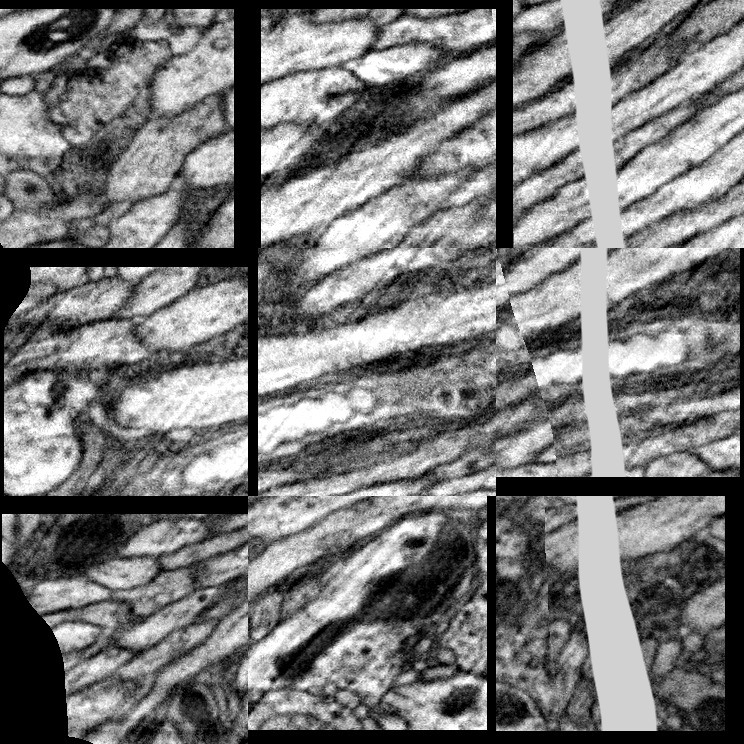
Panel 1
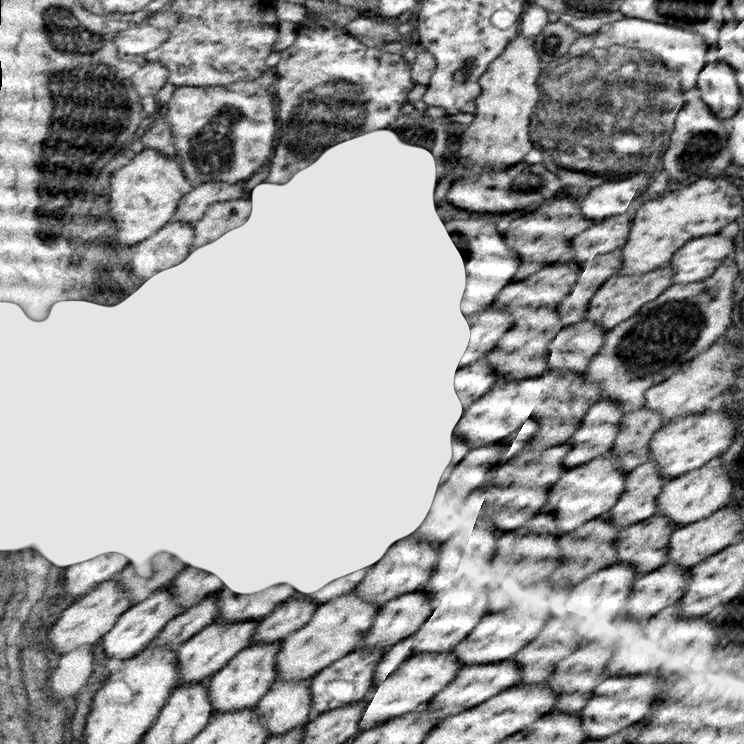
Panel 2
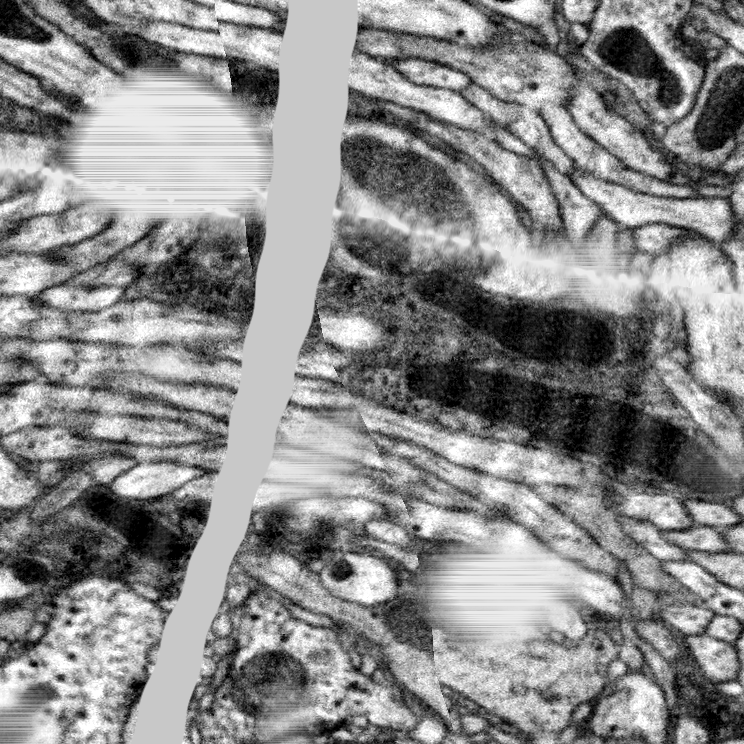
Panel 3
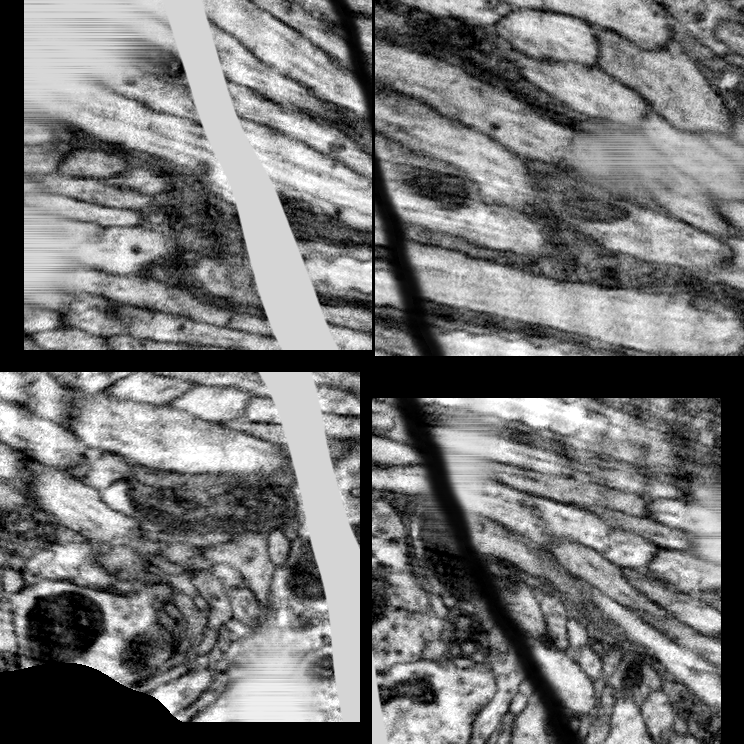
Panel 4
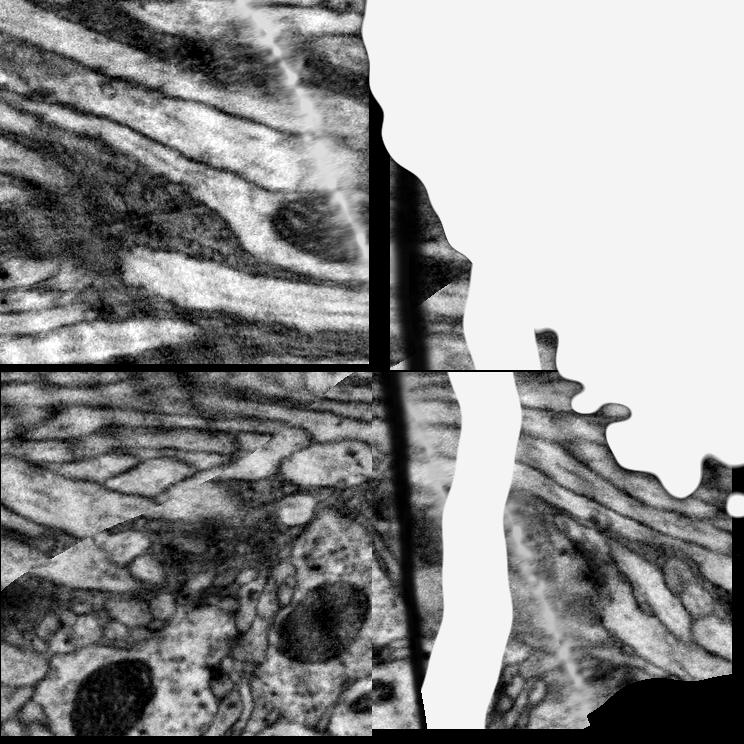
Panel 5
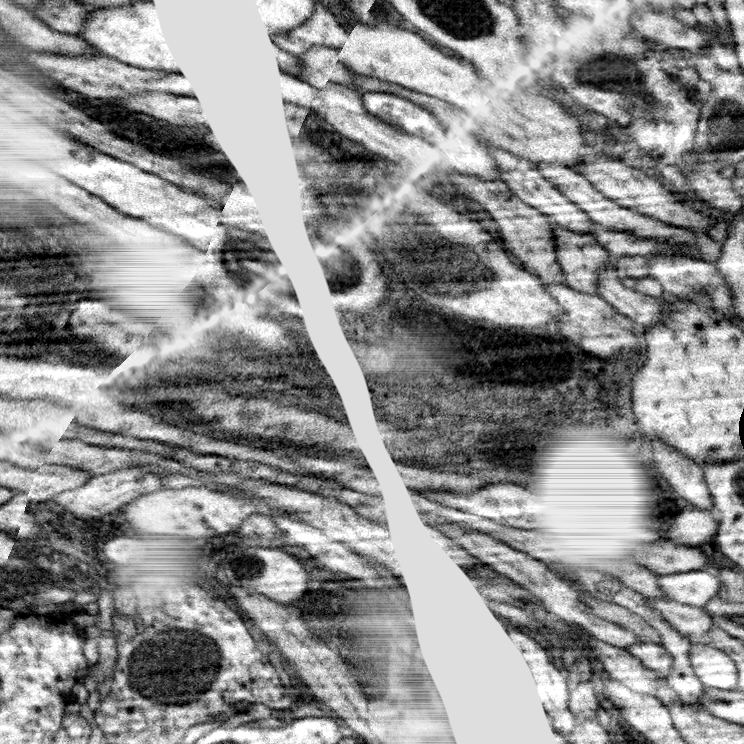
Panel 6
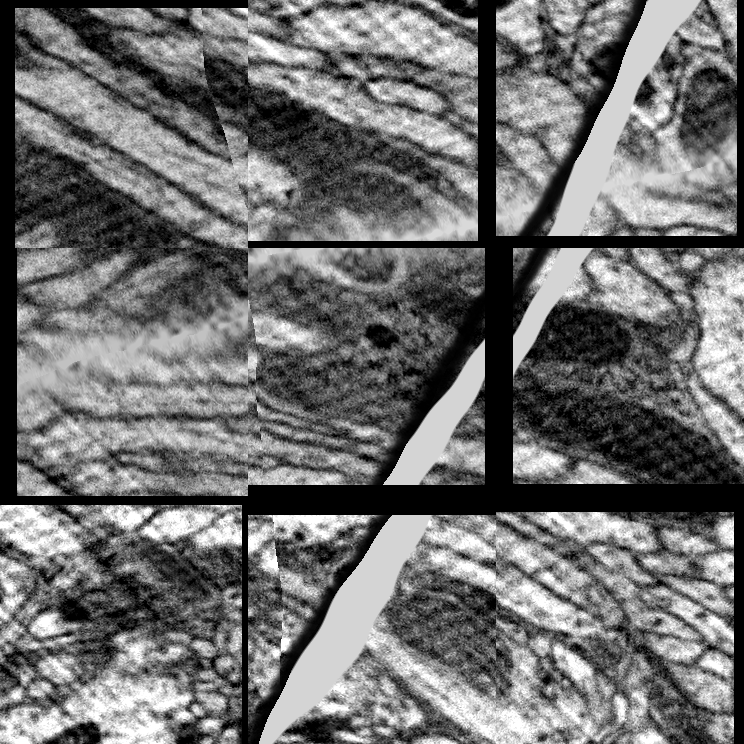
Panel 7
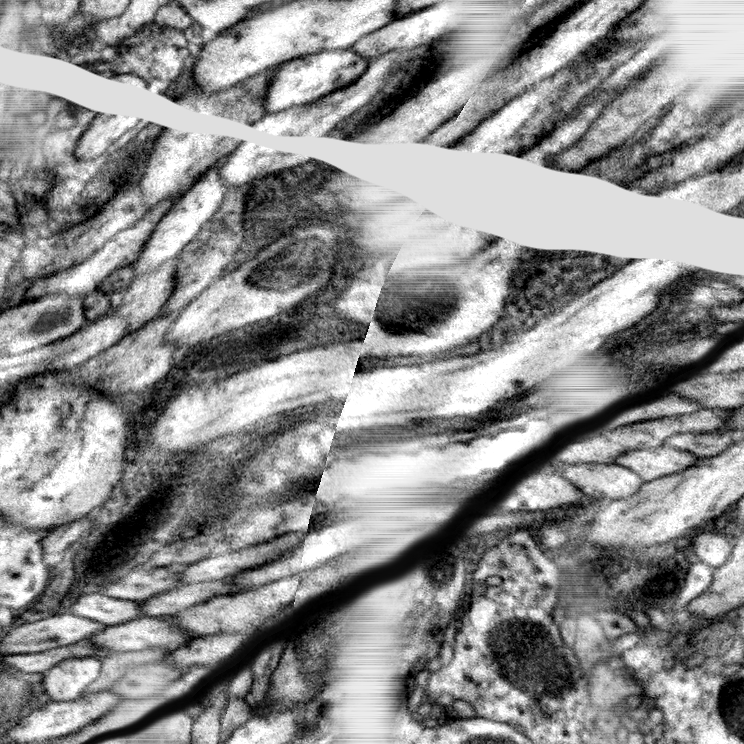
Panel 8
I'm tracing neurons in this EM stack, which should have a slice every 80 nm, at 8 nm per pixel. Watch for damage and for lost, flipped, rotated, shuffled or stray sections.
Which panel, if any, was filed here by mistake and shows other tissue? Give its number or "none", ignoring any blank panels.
2

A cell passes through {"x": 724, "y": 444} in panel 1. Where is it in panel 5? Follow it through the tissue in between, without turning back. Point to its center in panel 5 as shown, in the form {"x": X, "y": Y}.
{"x": 150, "y": 479}

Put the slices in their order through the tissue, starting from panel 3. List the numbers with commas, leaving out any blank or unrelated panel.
3, 7, 6, 5, 8, 4, 1

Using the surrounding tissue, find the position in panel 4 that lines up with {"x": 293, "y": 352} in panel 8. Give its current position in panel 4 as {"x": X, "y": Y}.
{"x": 583, "y": 284}

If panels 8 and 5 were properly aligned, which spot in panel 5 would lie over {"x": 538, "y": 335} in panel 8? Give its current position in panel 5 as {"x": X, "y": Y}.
{"x": 217, "y": 277}

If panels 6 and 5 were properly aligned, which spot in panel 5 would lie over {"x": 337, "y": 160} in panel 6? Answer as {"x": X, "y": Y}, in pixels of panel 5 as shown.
{"x": 351, "y": 104}

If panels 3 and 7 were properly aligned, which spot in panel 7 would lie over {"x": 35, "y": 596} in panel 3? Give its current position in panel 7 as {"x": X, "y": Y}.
{"x": 72, "y": 636}

